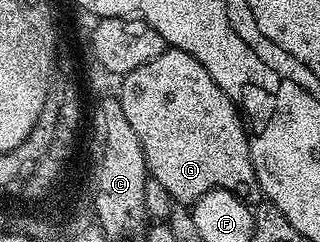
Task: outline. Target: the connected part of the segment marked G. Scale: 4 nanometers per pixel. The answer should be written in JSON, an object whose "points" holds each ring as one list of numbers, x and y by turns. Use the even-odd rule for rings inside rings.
{"points":[[165,49,154,61,146,61,146,65,138,65,138,69,123,76,118,98,126,121,130,121,130,129,138,133,149,176,156,179,177,204,192,205,211,190,228,190,249,205,261,202,262,192,250,157,245,120,230,96,218,89,214,77,206,73,193,55]]}

